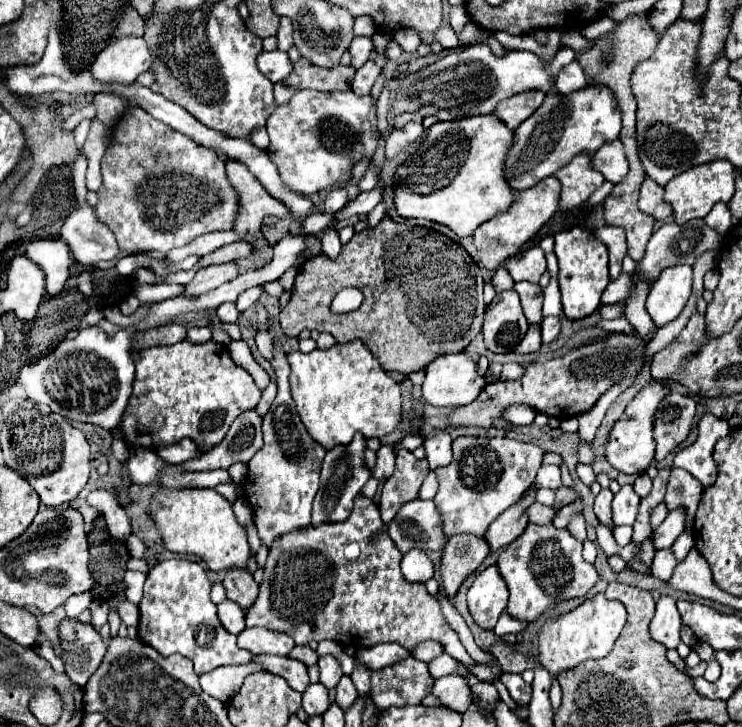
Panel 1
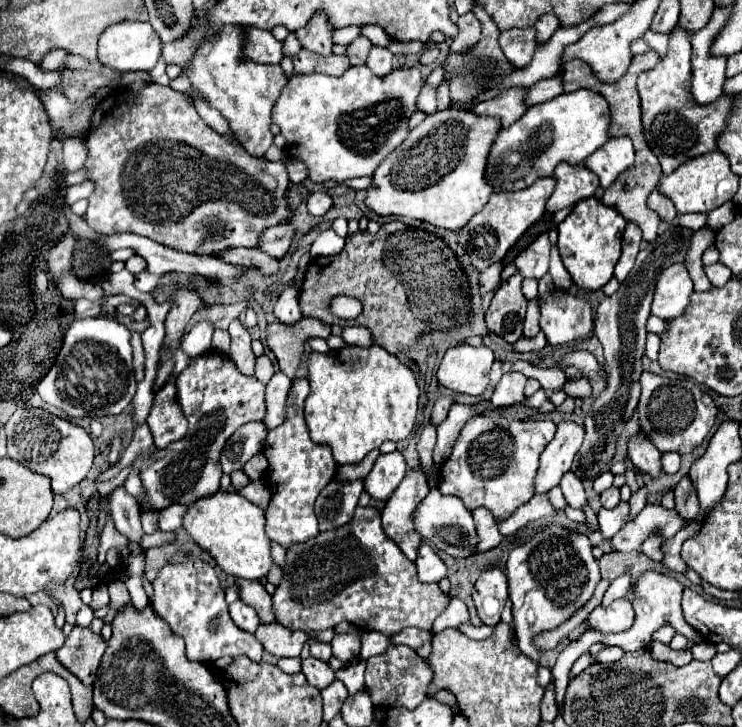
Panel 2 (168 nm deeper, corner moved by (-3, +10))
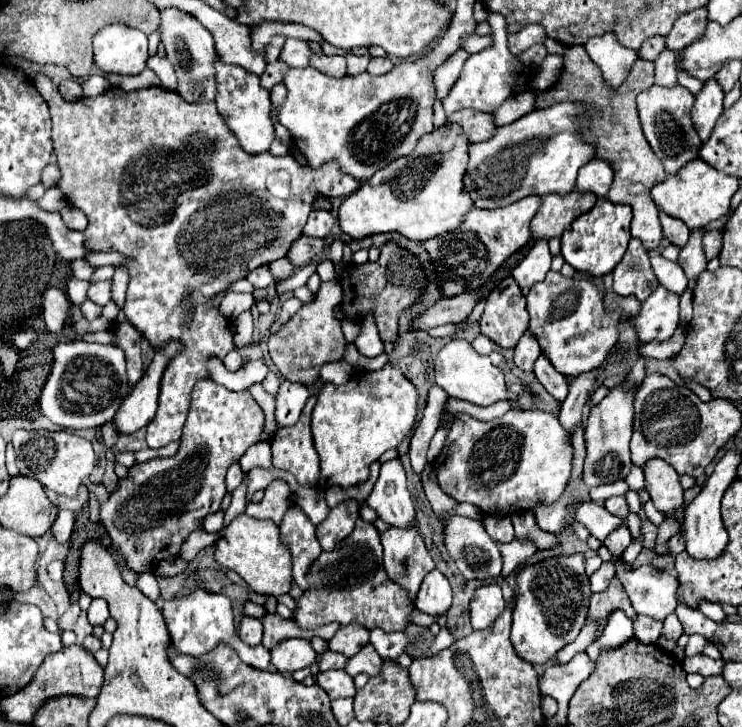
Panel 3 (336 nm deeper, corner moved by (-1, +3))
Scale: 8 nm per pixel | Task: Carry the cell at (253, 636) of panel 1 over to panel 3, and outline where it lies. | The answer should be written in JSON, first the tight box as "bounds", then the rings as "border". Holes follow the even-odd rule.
{"bounds":[271,639,317,673],"border":[[[287,639],[271,649],[271,663],[281,673],[293,673],[303,667],[311,667],[317,661],[317,653],[305,639]]]}

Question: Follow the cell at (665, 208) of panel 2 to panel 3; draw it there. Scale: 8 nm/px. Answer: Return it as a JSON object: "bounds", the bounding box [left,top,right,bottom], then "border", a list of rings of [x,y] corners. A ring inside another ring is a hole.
{"bounds":[659,211,689,249],"border":[[[659,211],[659,219],[661,219],[661,225],[663,225],[665,239],[669,239],[679,249],[683,249],[685,243],[687,243],[687,239],[689,239],[689,229],[685,227],[685,223],[681,219],[665,215],[663,211]]]}

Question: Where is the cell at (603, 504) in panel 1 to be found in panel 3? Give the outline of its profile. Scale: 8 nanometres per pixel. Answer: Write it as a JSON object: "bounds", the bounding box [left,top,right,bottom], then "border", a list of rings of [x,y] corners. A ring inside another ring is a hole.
{"bounds":[605,497,629,517],"border":[[[609,497],[605,501],[605,509],[617,517],[627,517],[629,515],[629,507],[627,507],[627,501],[625,497]]]}

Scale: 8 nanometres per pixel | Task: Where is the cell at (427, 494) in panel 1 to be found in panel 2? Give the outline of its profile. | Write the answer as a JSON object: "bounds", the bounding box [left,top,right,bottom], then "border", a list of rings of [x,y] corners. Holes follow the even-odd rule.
{"bounds":[417,424,437,474],"border":[[[427,424],[423,428],[421,438],[419,438],[419,444],[417,444],[419,460],[421,460],[421,466],[423,466],[423,472],[425,474],[437,470],[437,464],[433,462],[433,448],[435,448],[435,428]]]}

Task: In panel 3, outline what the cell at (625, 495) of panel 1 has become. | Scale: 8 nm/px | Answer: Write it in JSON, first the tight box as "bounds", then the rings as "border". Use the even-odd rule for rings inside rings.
{"bounds":[603,527,631,557],"border":[[[625,527],[615,529],[615,531],[603,541],[603,545],[605,545],[613,555],[617,555],[617,557],[623,555],[623,551],[629,547],[629,543],[631,543],[631,535],[629,535],[629,529],[625,529]]]}

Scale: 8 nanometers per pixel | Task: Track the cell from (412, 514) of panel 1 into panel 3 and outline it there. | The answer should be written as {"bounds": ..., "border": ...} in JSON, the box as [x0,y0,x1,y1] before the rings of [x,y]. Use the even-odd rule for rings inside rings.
{"bounds":[443,515,503,581],"border":[[[459,515],[447,519],[443,545],[447,547],[447,553],[453,557],[453,561],[457,561],[457,567],[465,579],[485,581],[485,579],[495,579],[501,575],[501,567],[503,567],[501,551],[497,549],[497,543],[489,537],[481,521],[459,517]]]}

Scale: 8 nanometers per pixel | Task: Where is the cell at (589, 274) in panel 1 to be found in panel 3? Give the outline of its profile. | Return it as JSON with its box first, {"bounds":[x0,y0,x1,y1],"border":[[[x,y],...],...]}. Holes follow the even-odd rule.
{"bounds":[561,199,631,277],"border":[[[597,199],[595,207],[585,215],[579,215],[571,227],[561,237],[561,253],[563,259],[577,271],[591,273],[595,277],[607,275],[613,267],[621,261],[627,251],[627,243],[631,239],[629,233],[631,223],[631,207],[629,205],[615,205],[609,199]]]}

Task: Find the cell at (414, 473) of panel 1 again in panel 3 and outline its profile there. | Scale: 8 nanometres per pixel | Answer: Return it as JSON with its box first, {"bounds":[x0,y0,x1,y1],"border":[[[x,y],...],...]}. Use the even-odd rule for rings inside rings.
{"bounds":[381,527,435,601],"border":[[[389,527],[381,533],[381,543],[385,549],[385,571],[393,583],[403,587],[413,601],[421,579],[435,569],[435,563],[419,535],[417,527]]]}

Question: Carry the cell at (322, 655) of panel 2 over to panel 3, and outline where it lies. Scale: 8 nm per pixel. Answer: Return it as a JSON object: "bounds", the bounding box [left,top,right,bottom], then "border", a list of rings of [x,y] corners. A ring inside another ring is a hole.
{"bounds":[319,651,347,671],"border":[[[327,651],[321,659],[319,659],[319,669],[321,671],[329,671],[329,669],[345,669],[347,665],[347,657],[341,653],[333,653]]]}

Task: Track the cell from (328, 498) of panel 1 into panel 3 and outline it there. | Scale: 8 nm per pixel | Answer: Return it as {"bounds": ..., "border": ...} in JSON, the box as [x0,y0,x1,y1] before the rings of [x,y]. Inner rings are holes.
{"bounds":[317,501,359,551],"border":[[[345,501],[331,509],[331,513],[327,515],[329,519],[325,519],[317,527],[317,539],[323,547],[323,551],[331,551],[353,531],[355,521],[359,517],[357,511],[359,511],[359,503],[355,503],[355,501]]]}

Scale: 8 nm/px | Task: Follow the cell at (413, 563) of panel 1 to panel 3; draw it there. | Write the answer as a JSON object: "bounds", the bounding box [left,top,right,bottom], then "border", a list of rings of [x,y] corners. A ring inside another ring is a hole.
{"bounds":[415,569,451,615],"border":[[[433,569],[423,579],[423,585],[415,599],[415,607],[429,615],[445,615],[451,607],[451,597],[451,585],[447,577],[439,569]]]}

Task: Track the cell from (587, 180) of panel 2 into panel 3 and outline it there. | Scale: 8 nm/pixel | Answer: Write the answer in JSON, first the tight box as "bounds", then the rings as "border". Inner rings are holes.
{"bounds":[531,191,597,241],"border":[[[571,191],[565,197],[545,195],[537,215],[531,221],[531,237],[545,241],[551,241],[555,237],[559,239],[579,215],[593,209],[595,201],[597,197],[593,193],[579,191]]]}

